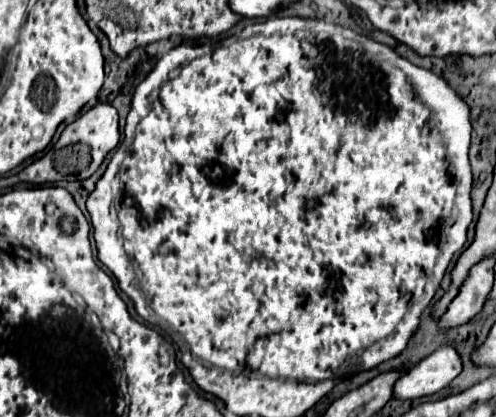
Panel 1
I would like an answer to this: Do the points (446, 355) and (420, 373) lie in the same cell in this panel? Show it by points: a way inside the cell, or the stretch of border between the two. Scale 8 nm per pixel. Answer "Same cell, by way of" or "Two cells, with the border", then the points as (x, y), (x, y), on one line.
Same cell, by way of (431, 362)

